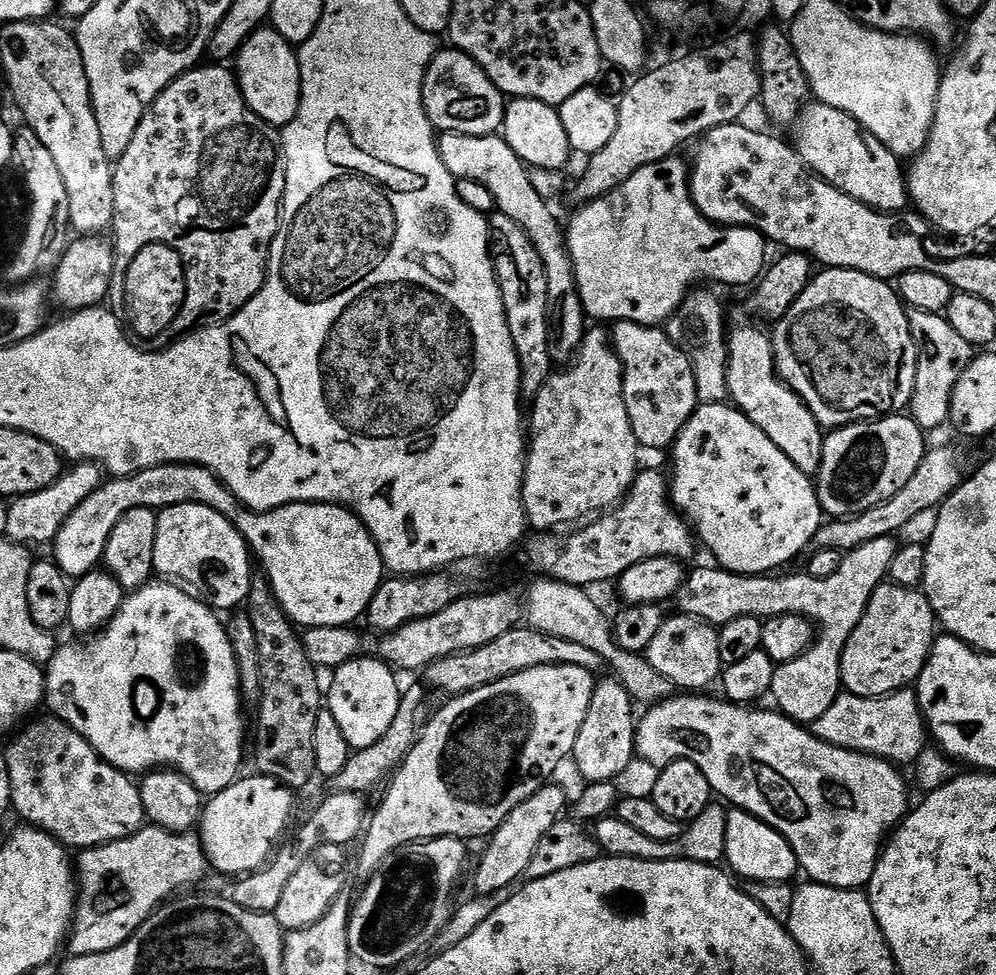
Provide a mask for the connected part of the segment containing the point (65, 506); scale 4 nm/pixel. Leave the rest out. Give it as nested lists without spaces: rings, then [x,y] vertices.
[[[80,462],[72,469],[65,471],[49,488],[38,490],[29,496],[18,496],[11,501],[8,513],[4,516],[3,535],[16,544],[33,546],[32,544],[51,545],[57,534],[62,530],[66,518],[94,494],[100,485],[105,483],[106,476],[100,465],[91,462]]]

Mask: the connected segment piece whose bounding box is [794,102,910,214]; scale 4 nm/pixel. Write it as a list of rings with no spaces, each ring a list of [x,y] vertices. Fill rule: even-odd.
[[[812,102],[801,112],[800,119],[794,125],[795,132],[794,147],[796,153],[804,159],[804,165],[811,168],[817,176],[821,176],[830,186],[842,190],[842,194],[846,194],[878,212],[900,214],[905,211],[904,207],[909,207],[908,178],[905,165],[900,165],[903,164],[901,157],[886,150],[886,146],[882,146],[882,142],[878,142],[878,138],[865,132],[858,121],[850,118],[850,114],[846,114],[842,110],[834,110],[834,106]]]

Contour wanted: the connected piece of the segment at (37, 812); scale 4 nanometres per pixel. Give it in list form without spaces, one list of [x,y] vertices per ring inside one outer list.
[[[33,719],[31,723],[24,726],[29,726],[29,728],[21,727],[11,737],[11,739],[13,738],[12,745],[8,749],[3,749],[2,752],[6,758],[6,770],[10,778],[11,807],[24,819],[21,821],[25,825],[48,832],[53,838],[72,850],[109,844],[115,840],[132,836],[145,827],[146,817],[137,781],[129,773],[121,772],[113,764],[107,764],[96,753],[94,746],[90,746],[90,742],[86,738],[82,738],[82,734],[74,731],[65,720],[47,719]]]

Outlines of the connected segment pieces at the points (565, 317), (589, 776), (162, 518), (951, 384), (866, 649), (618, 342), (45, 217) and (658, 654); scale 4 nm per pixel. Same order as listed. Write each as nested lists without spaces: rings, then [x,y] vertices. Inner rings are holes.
[[[443,133],[437,141],[437,148],[443,164],[453,177],[479,182],[486,187],[490,194],[494,194],[495,211],[506,214],[506,218],[514,218],[514,222],[518,222],[518,226],[526,230],[530,242],[534,242],[534,250],[538,250],[538,258],[542,258],[546,270],[548,325],[555,334],[554,360],[557,365],[567,365],[579,352],[580,345],[584,343],[586,317],[576,289],[576,275],[568,253],[566,232],[552,213],[553,205],[534,190],[530,183],[527,165],[499,135],[472,136]]]
[[[597,679],[594,698],[590,698],[590,710],[586,710],[586,722],[578,730],[578,742],[574,742],[571,759],[585,776],[588,784],[615,781],[637,755],[637,717],[632,717],[634,701],[619,679]]]
[[[197,504],[159,509],[156,521],[158,538],[154,538],[154,572],[157,577],[187,586],[216,610],[236,610],[247,601],[254,560],[243,532],[222,518],[222,514],[210,510],[210,506]]]
[[[914,308],[908,312],[908,325],[916,343],[916,354],[920,357],[916,367],[910,415],[918,427],[924,429],[925,433],[932,434],[935,428],[949,423],[954,388],[974,359],[974,349],[970,342],[966,342],[966,338],[961,338],[954,331],[954,326],[950,326],[947,315]]]
[[[891,582],[878,585],[854,634],[844,647],[840,663],[841,685],[853,696],[888,696],[915,685],[928,661],[928,655],[938,635],[938,621],[927,596],[920,588],[903,588]]]
[[[621,320],[615,328],[614,344],[624,367],[624,401],[636,443],[644,450],[671,449],[698,407],[694,370],[688,355],[668,337],[663,327]]]
[[[27,126],[15,129],[12,137],[12,163],[22,173],[23,187],[28,189],[30,207],[28,209],[28,222],[24,230],[24,238],[19,247],[19,252],[11,261],[14,266],[14,275],[21,282],[31,281],[39,272],[44,272],[57,263],[61,255],[61,245],[48,245],[56,236],[56,223],[60,216],[67,213],[68,195],[66,194],[66,182],[62,182],[62,174],[58,171],[58,165],[54,163],[54,157],[46,146],[42,146],[42,138],[34,134],[34,130]]]
[[[683,614],[675,615],[669,615],[665,619],[646,651],[650,666],[654,666],[654,670],[658,670],[658,674],[665,676],[677,689],[707,689],[704,687],[712,683],[715,685],[722,672],[718,654],[718,631],[706,620]]]

